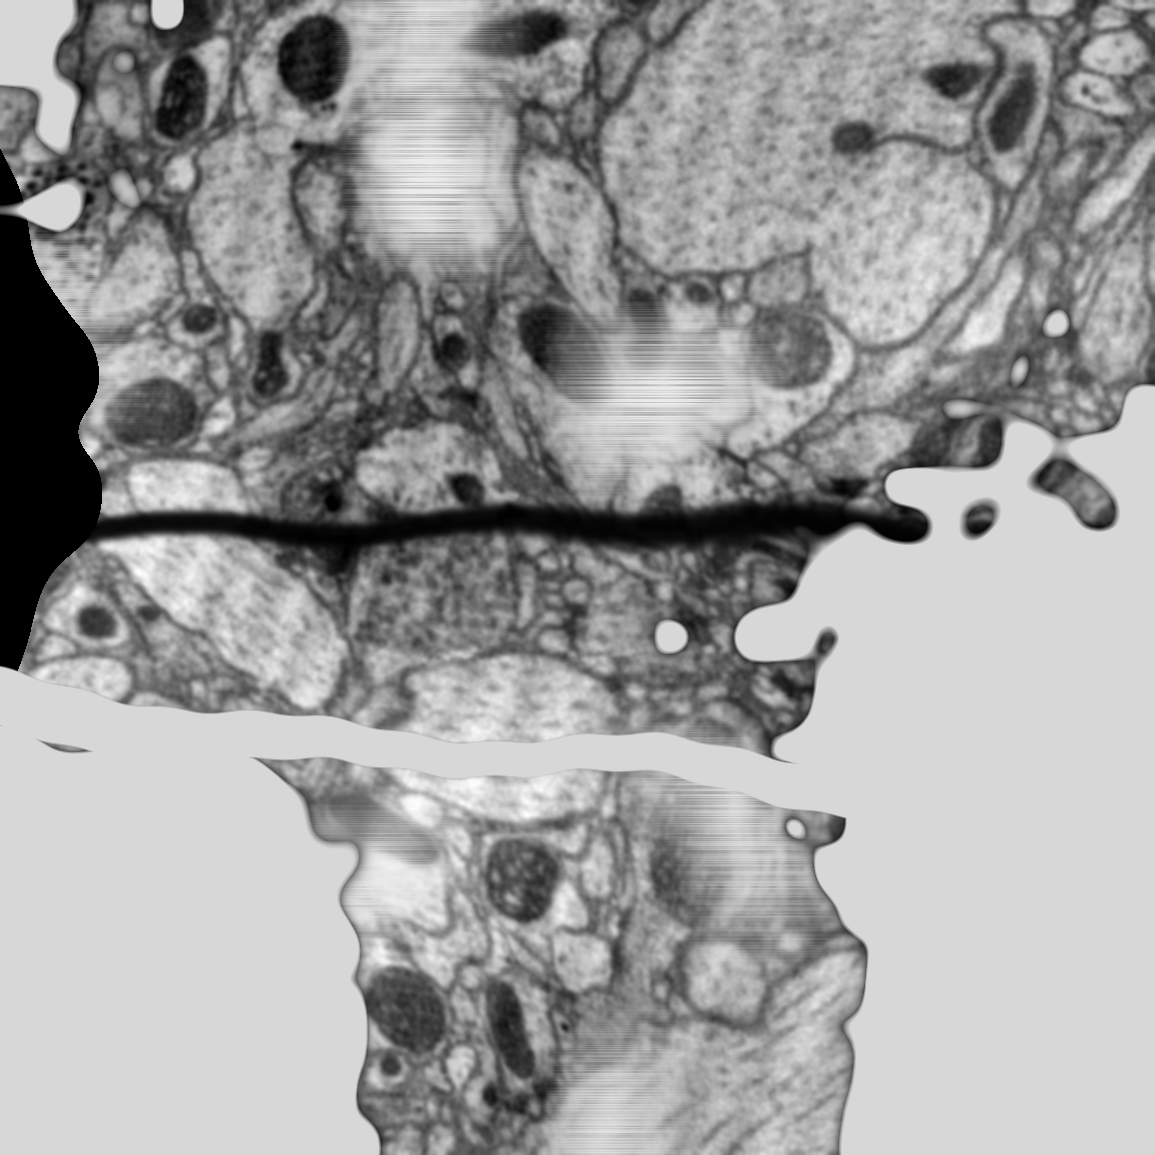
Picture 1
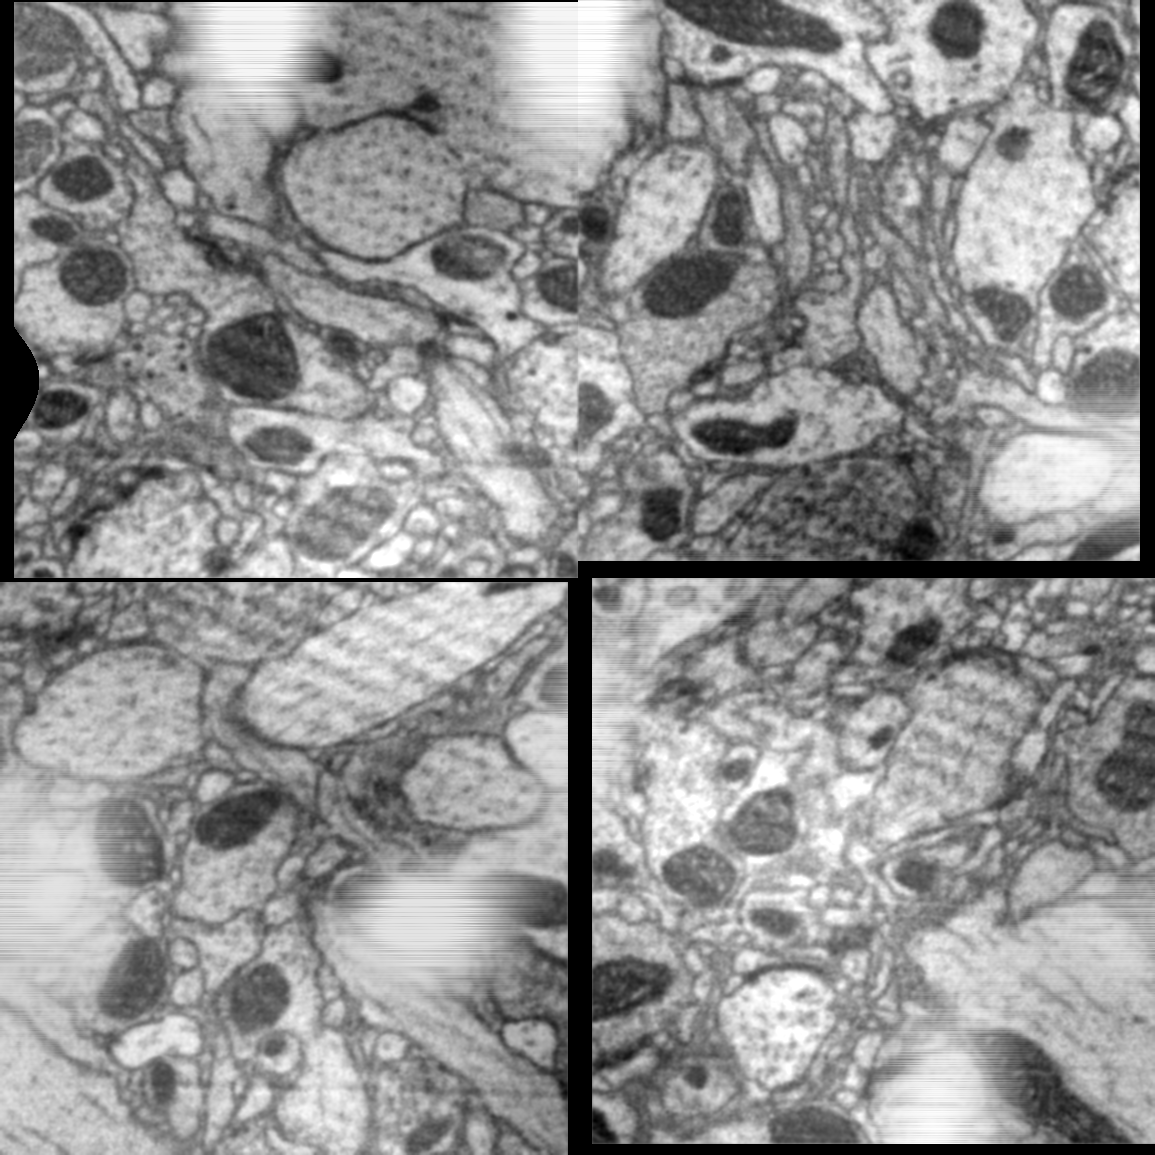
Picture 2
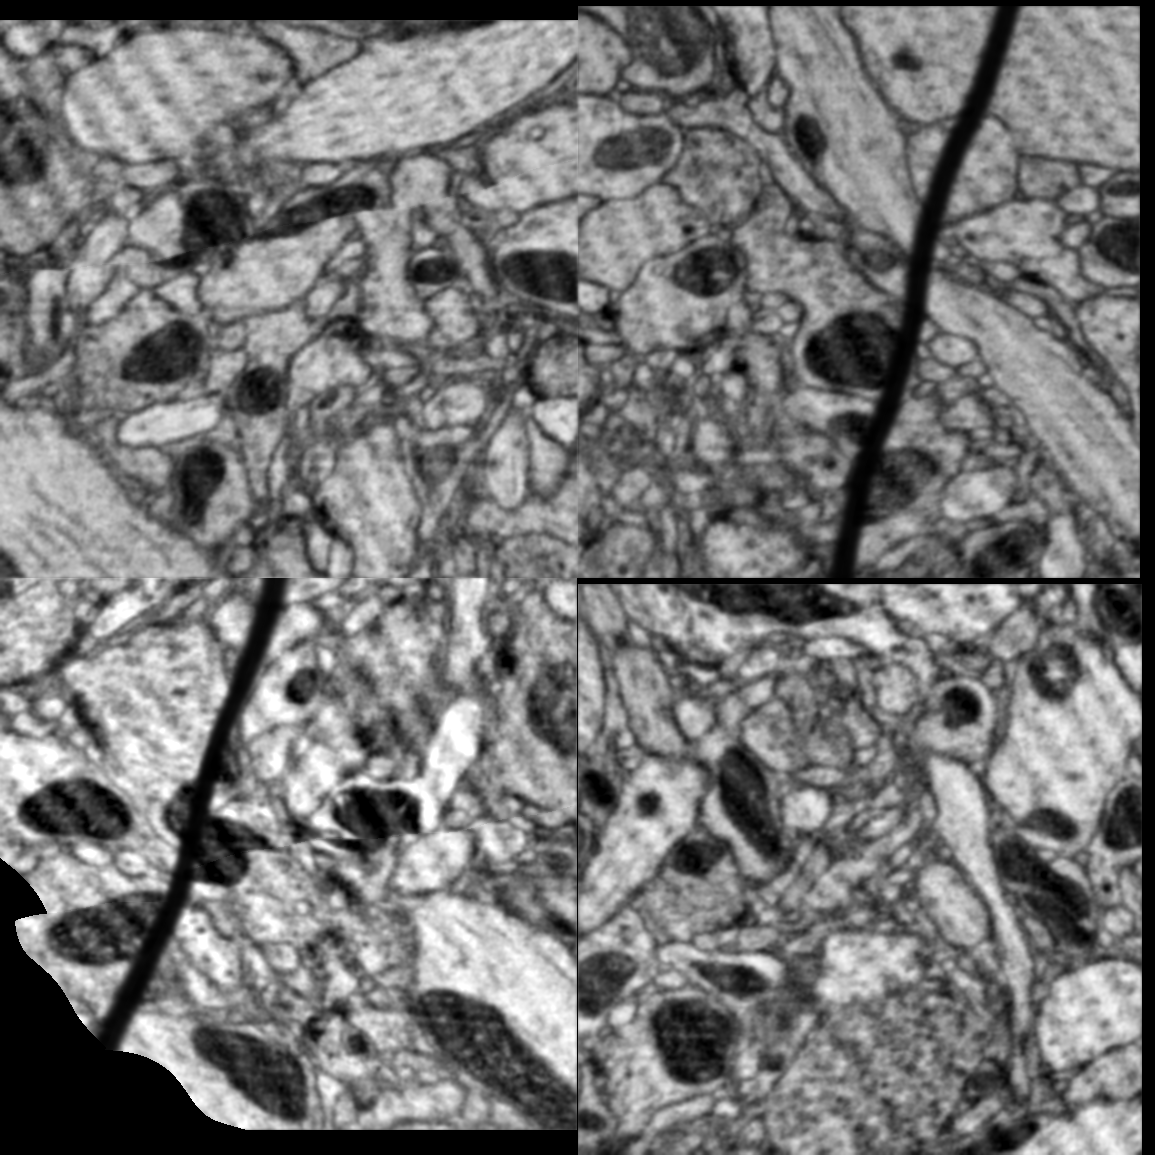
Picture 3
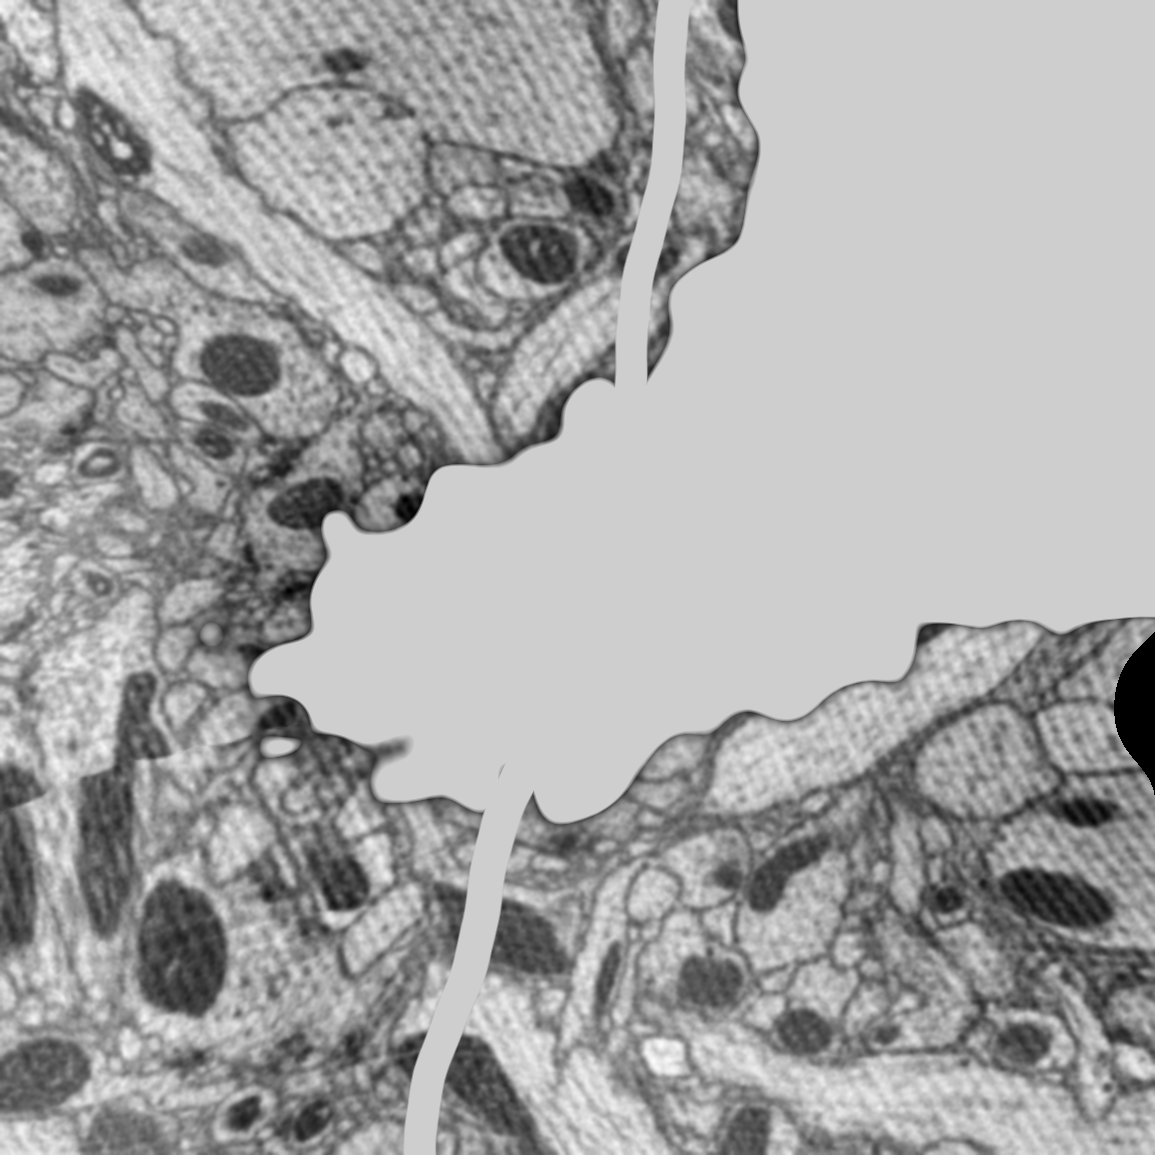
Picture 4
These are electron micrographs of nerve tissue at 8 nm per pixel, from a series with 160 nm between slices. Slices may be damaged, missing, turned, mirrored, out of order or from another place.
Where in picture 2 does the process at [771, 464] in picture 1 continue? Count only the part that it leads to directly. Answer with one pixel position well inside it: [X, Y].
[482, 351]

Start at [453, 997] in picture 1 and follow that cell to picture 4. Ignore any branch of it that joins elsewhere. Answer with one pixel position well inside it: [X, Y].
[764, 1011]

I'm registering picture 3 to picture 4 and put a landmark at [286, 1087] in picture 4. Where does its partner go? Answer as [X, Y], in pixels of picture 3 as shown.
[326, 995]

